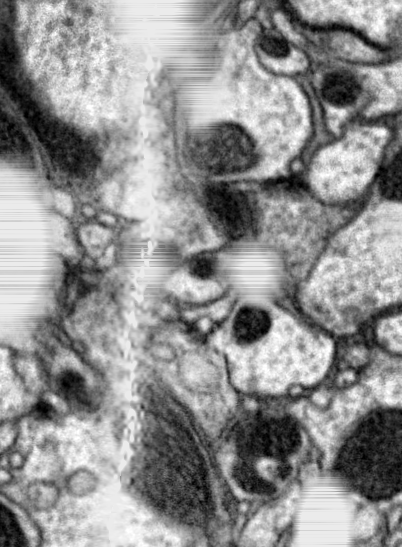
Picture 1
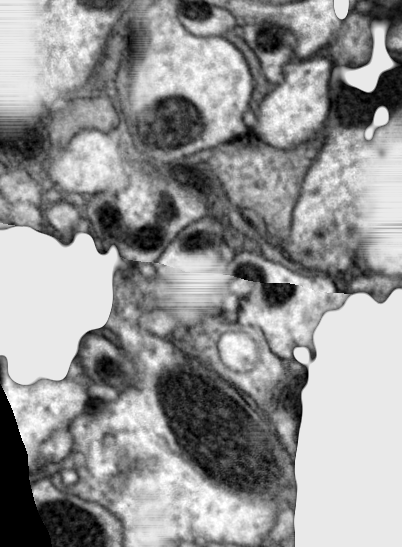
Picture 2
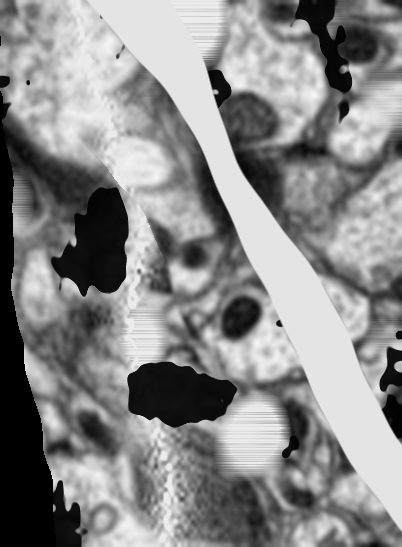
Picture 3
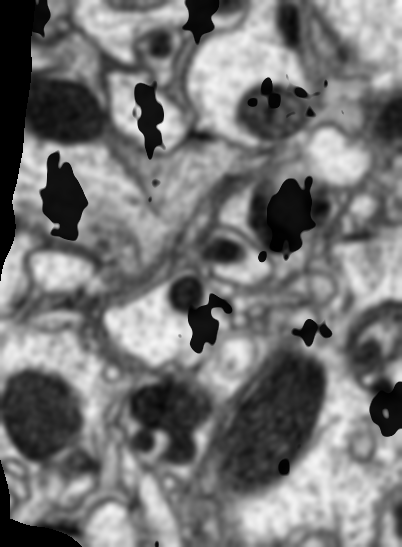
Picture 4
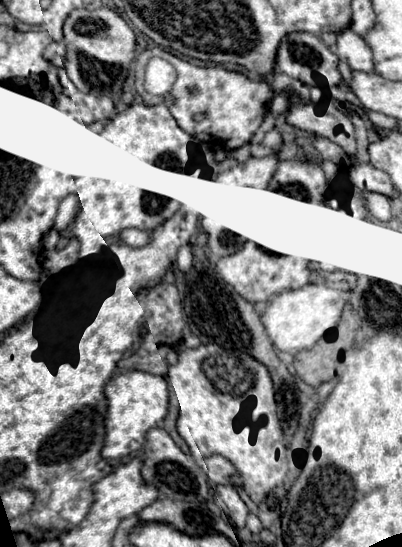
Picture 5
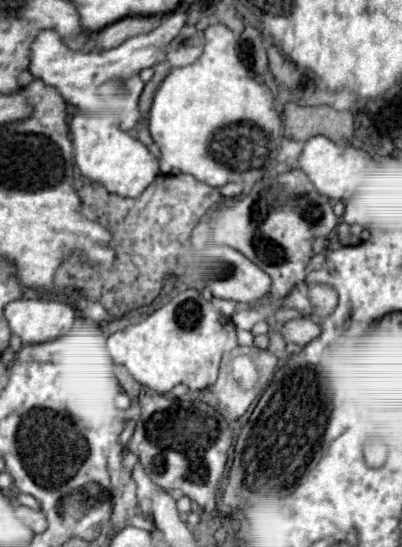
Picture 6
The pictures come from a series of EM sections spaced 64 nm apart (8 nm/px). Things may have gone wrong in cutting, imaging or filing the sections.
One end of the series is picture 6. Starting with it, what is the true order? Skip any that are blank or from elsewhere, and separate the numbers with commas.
6, 4, 2, 1, 3, 5

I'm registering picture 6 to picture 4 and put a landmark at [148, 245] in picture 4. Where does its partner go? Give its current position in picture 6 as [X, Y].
[147, 270]

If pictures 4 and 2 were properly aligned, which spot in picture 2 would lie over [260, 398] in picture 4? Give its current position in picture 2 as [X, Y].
[220, 396]

